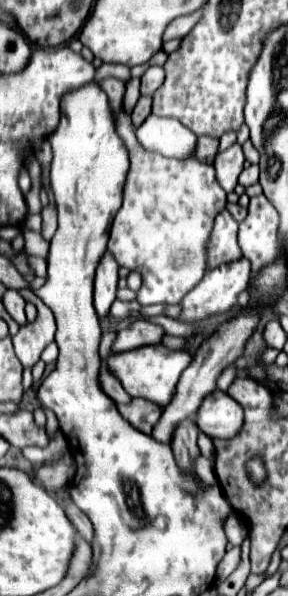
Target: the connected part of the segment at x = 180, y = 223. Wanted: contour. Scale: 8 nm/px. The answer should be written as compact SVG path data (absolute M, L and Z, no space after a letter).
M107 78L98 84L112 99L110 103L116 109L116 129L130 151L124 201L110 229L108 251L112 251L120 267L142 273L144 285L136 297L140 305L180 303L186 291L206 273L204 245L212 231L214 217L226 207L226 191L216 185L214 167L208 163L196 159L166 159L144 151L136 141L130 117L124 113L125 83Z

